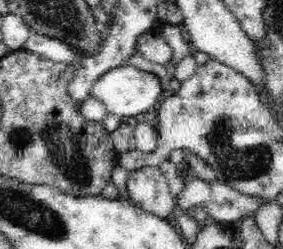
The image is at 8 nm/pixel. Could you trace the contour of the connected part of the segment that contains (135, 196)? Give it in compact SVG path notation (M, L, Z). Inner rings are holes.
M142 167L128 172L126 189L136 207L163 219L173 219L171 213L176 205L169 184L159 167Z

